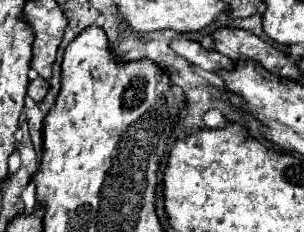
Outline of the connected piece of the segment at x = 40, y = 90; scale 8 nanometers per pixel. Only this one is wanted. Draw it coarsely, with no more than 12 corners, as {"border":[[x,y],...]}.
{"border":[[40,76],[28,84],[28,96],[42,102],[50,84]]}

